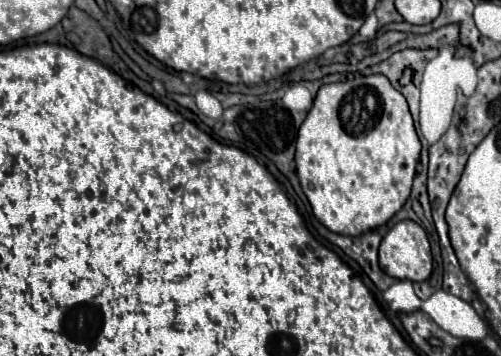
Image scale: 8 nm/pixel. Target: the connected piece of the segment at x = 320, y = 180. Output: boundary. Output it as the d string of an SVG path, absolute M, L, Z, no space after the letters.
M355 75L355 79L321 85L313 109L297 133L295 165L303 193L313 207L313 215L333 233L359 235L385 225L405 205L419 153L421 141L415 133L405 97L391 87L385 75Z

